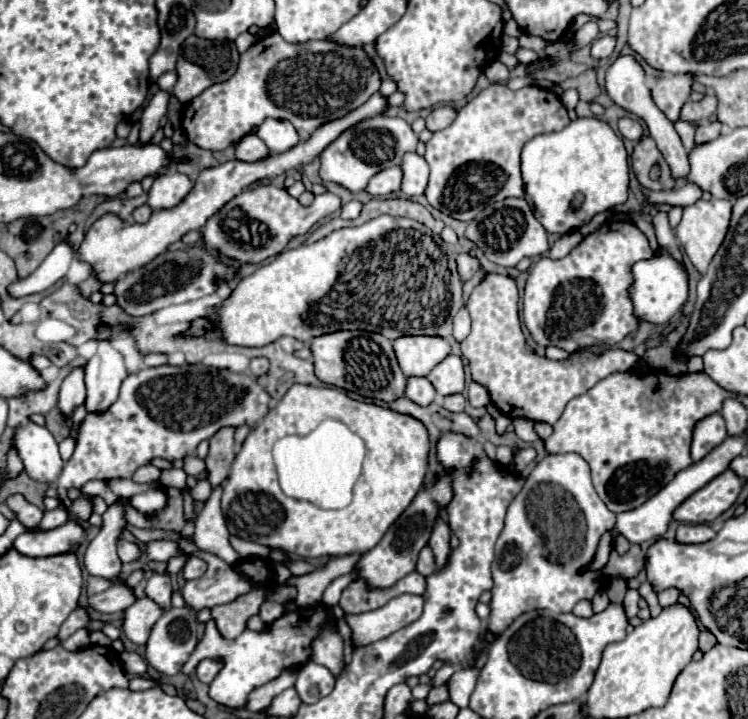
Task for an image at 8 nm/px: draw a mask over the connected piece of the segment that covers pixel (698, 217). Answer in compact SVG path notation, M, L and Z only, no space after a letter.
M715 198L697 200L695 204L683 208L683 218L681 218L679 226L675 228L675 236L677 236L685 256L691 260L691 264L701 274L705 274L711 258L719 250L719 246L721 246L721 242L723 242L723 238L727 234L729 220L731 220L731 202L725 202L725 200L715 200Z

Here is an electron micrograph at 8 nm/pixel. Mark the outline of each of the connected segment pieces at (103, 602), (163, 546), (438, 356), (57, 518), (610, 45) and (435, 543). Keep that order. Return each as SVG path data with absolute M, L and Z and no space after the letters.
M113 584L109 590L89 598L89 604L105 614L127 610L133 602L135 602L135 594L127 584Z
M155 540L155 542L149 542L149 550L147 550L147 556L151 560L169 560L169 558L175 558L175 556L191 556L187 552L181 550L181 546L177 542L171 542L171 540Z
M405 336L393 340L397 362L405 376L427 376L437 366L451 346L445 338L437 336Z
M59 504L59 508L45 512L45 516L43 516L43 520L41 520L41 528L45 528L45 530L57 528L57 526L65 524L67 518L69 518L69 512L67 512L65 504Z
M611 34L601 36L599 40L595 40L595 42L593 42L593 48L591 48L593 58L601 60L601 58L611 56L611 54L613 54L613 50L615 50L615 44L617 44L617 36L611 36Z
M439 518L435 522L435 528L433 528L433 534L431 534L431 540L429 540L429 548L433 550L433 556L435 556L435 564L437 568L441 570L441 566L445 566L445 562L449 562L449 550L451 550L451 530L449 526Z

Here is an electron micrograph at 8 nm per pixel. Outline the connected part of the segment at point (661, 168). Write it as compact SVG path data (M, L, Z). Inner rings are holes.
M643 138L635 144L631 166L637 180L649 190L673 190L675 178L669 174L669 164L657 150L653 138Z

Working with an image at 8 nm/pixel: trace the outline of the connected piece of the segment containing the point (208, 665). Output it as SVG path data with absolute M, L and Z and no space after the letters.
M201 660L199 666L197 666L197 670L195 670L195 674L197 674L197 678L199 678L201 682L209 684L209 682L215 678L215 674L219 672L219 668L221 668L221 662L215 662L215 660Z

